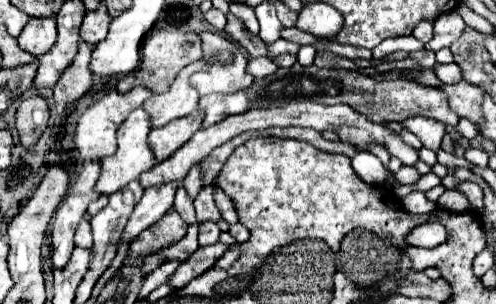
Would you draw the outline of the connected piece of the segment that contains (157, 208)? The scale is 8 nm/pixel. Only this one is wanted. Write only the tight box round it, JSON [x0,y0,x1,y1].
[122,182,182,242]

